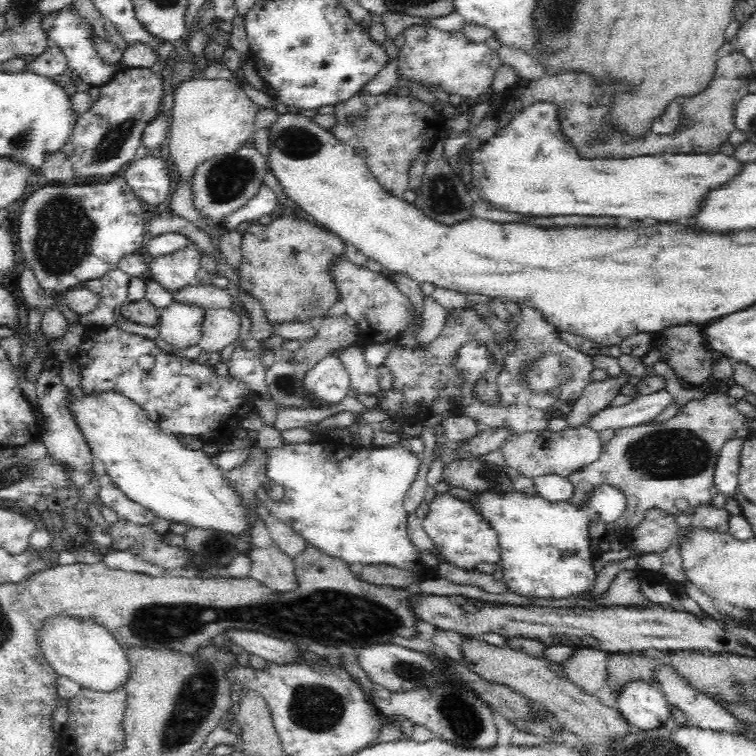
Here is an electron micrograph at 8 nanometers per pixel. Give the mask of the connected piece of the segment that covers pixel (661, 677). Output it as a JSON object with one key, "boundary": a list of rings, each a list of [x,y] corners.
{"boundary":[[[660,666],[656,668],[656,679],[658,679],[658,686],[662,692],[666,693],[666,699],[672,703],[672,706],[682,710],[684,716],[687,718],[687,725],[702,730],[729,732],[730,734],[737,734],[743,736],[746,732],[746,722],[736,718],[728,708],[724,708],[713,698],[707,694],[696,690],[690,686],[679,674],[672,672],[671,668]]]}

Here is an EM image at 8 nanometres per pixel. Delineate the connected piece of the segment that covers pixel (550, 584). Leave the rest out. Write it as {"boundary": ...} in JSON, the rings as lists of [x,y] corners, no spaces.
{"boundary":[[[602,484],[601,488],[594,490],[584,509],[569,504],[569,502],[550,502],[542,496],[528,495],[514,491],[512,494],[490,494],[480,492],[474,500],[475,506],[479,506],[484,517],[490,521],[498,535],[500,546],[500,567],[503,572],[504,582],[510,586],[510,592],[532,598],[570,598],[570,596],[587,596],[588,590],[596,582],[596,570],[592,547],[596,542],[590,540],[589,524],[592,519],[600,519],[606,523],[613,523],[620,518],[628,507],[628,500],[622,491]]]}

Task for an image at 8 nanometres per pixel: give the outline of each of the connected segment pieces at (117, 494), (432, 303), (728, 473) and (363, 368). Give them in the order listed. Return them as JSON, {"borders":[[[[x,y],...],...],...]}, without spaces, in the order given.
{"borders":[[[[112,481],[100,487],[99,496],[104,505],[118,514],[119,519],[126,519],[139,525],[150,525],[157,518],[144,506],[129,500]]],[[[425,296],[423,319],[415,336],[423,352],[430,348],[430,342],[434,342],[444,330],[446,318],[448,318],[448,311],[442,308],[442,305],[438,304],[432,296]]],[[[730,439],[720,447],[713,472],[713,485],[722,497],[734,498],[738,484],[738,455],[742,441]]],[[[362,344],[350,345],[340,353],[341,362],[350,378],[352,390],[358,392],[358,395],[374,396],[381,392],[378,382],[378,370],[372,368],[366,362]]]]}

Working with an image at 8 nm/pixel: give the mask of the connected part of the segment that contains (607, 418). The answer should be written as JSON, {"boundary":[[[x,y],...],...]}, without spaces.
{"boundary":[[[666,390],[650,395],[635,395],[633,400],[624,406],[610,405],[591,414],[586,420],[586,426],[599,433],[609,428],[618,431],[620,428],[647,424],[672,404],[673,397]]]}

